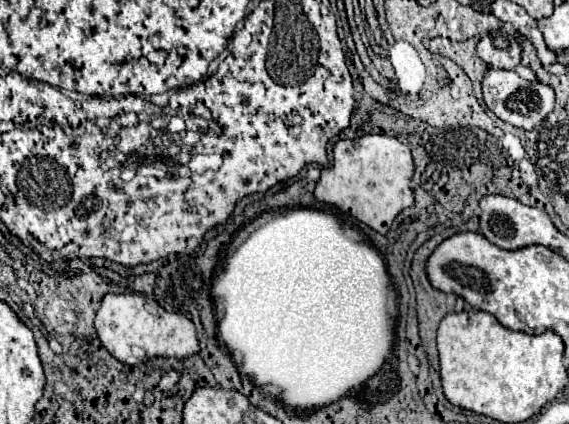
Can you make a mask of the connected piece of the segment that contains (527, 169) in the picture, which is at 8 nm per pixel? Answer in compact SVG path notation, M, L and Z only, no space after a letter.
M525 156L519 164L519 170L521 170L521 178L527 186L537 186L537 174L535 174L535 166L531 164L529 156Z

